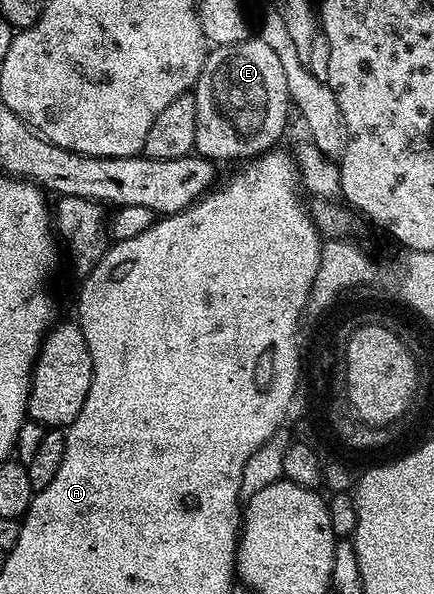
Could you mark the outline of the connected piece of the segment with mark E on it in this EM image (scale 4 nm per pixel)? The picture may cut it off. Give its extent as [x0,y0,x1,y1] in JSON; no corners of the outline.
[192,36,291,160]

